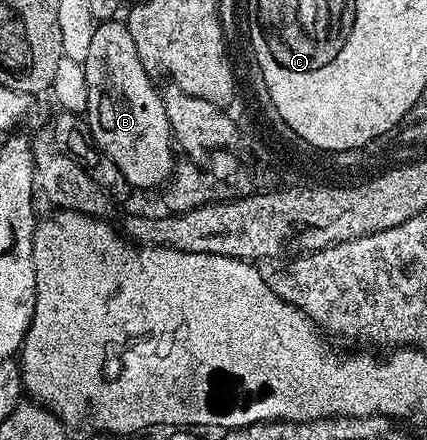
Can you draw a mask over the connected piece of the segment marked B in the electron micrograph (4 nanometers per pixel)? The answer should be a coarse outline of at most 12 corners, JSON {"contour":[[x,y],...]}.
{"contour":[[126,22],[82,65],[96,145],[135,189],[177,166],[160,88]]}

